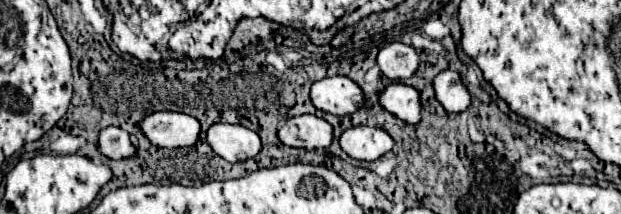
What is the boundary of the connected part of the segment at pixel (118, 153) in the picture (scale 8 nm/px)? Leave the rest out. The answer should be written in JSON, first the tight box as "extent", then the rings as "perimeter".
{"extent":[98,126,136,160],"perimeter":[[[108,126],[98,136],[98,150],[110,160],[124,160],[134,156],[136,148],[130,144],[130,136],[126,130],[116,126]]]}

